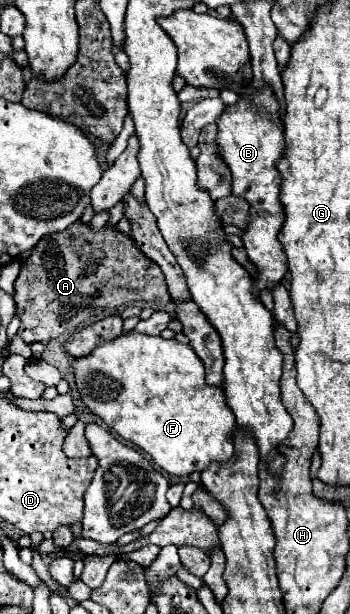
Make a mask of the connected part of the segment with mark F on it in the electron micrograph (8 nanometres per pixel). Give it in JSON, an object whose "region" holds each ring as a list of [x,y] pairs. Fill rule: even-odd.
{"region":[[[125,332],[115,340],[97,344],[87,356],[71,362],[79,400],[99,416],[121,438],[145,450],[153,462],[171,476],[189,476],[195,470],[207,468],[211,462],[227,462],[233,456],[231,436],[235,430],[235,416],[225,402],[221,388],[205,384],[205,368],[191,346],[161,336],[143,336]]]}

